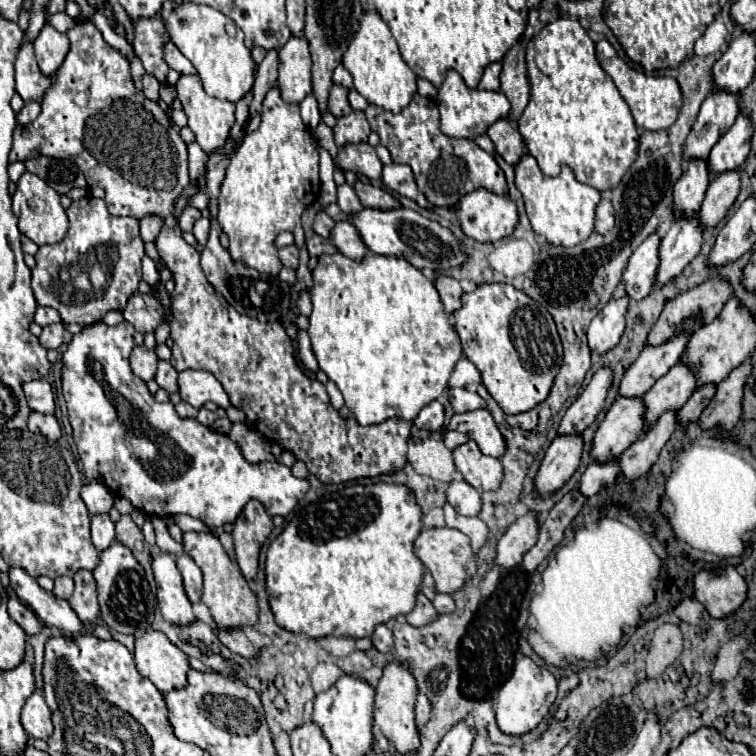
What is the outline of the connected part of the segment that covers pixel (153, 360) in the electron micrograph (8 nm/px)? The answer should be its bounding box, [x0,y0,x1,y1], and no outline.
[130,346,158,382]

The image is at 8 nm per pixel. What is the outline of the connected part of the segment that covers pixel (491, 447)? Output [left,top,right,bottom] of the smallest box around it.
[448,410,506,458]

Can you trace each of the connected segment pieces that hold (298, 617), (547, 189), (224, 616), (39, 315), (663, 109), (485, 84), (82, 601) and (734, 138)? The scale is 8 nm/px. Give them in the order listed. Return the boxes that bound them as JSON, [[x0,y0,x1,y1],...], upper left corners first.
[[266,484,424,640],[514,152,600,248],[182,532,258,628],[34,306,60,326],[596,40,682,130],[478,62,502,90],[68,570,100,624],[708,114,750,178]]

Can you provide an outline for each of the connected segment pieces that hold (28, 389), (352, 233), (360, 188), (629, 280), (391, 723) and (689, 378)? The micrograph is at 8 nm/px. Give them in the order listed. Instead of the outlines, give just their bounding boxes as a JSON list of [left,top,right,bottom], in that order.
[[24,380,54,414],[328,220,368,260],[354,180,400,208],[622,234,660,300],[374,662,418,754],[642,362,694,426]]

